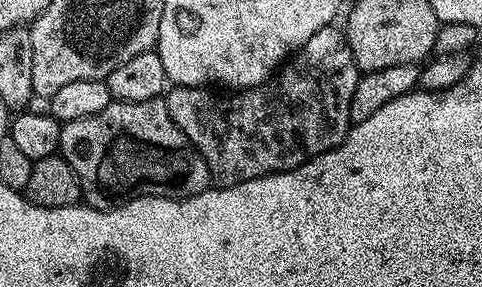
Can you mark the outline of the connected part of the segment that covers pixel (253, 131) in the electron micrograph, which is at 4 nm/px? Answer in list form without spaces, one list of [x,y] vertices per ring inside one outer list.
[[[331,25],[312,33],[300,50],[273,77],[259,87],[247,87],[237,93],[213,95],[213,90],[204,87],[171,86],[164,98],[172,121],[192,141],[192,145],[204,157],[210,170],[211,180],[219,187],[240,185],[244,181],[291,171],[315,159],[320,153],[338,147],[350,130],[350,102],[360,72],[352,57],[352,49],[346,43],[346,36],[337,26]]]

